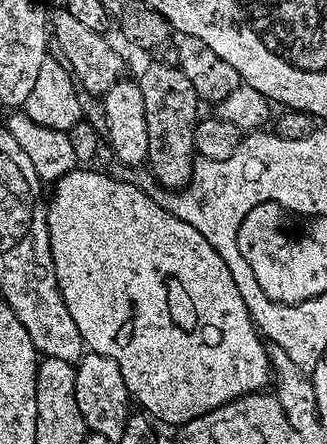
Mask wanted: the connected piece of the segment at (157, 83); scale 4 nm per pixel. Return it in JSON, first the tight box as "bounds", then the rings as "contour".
{"bounds":[139,61,199,191],"contour":[[[153,61],[139,77],[146,104],[147,139],[149,140],[148,167],[153,168],[157,181],[167,185],[167,189],[175,191],[184,188],[193,174],[195,150],[193,147],[193,126],[199,120],[197,105],[199,98],[195,87],[191,87],[191,79],[183,75],[176,64],[168,65],[165,61]]]}

